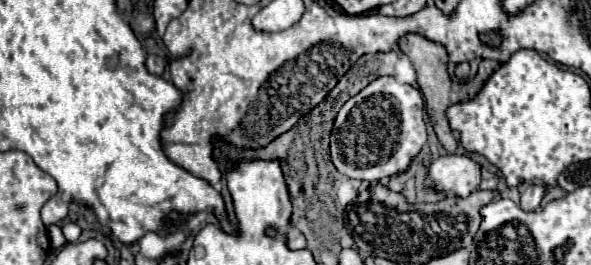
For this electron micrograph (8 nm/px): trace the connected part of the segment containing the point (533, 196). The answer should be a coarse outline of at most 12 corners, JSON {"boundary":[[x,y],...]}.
{"boundary":[[528,186],[520,208],[532,212],[544,198],[542,186]]}

